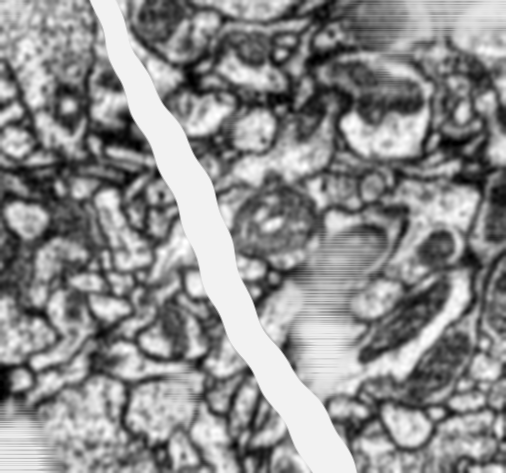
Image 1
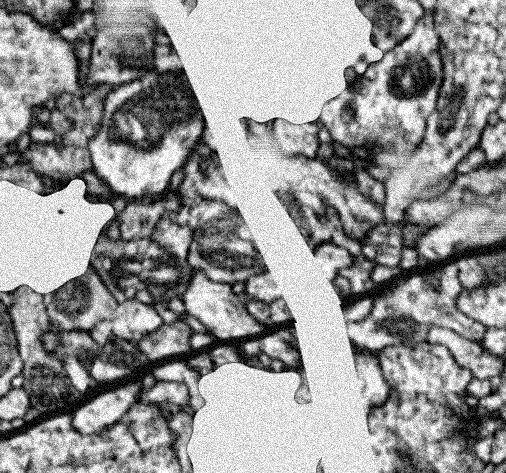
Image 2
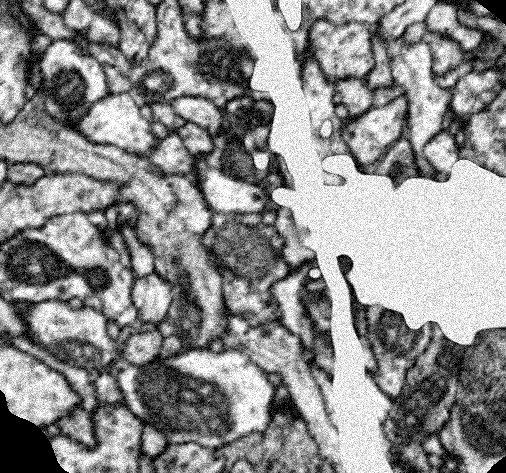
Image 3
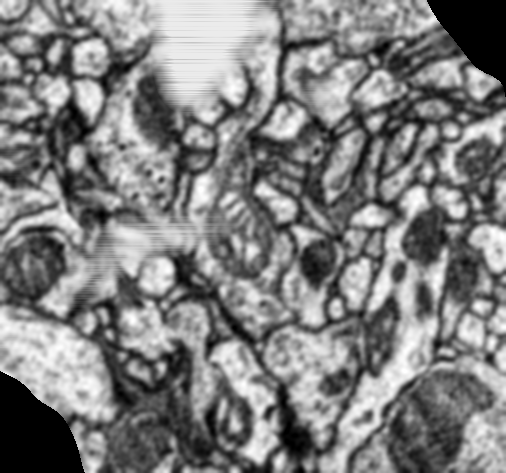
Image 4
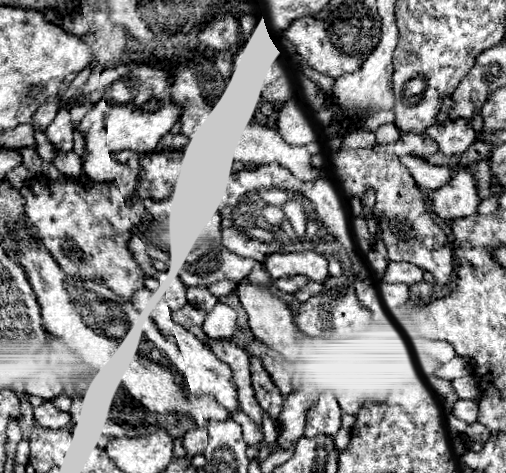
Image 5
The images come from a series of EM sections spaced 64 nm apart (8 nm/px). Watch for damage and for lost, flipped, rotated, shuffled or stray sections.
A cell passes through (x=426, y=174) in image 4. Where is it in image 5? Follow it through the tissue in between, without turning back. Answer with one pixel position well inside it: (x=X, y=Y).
(x=252, y=433)

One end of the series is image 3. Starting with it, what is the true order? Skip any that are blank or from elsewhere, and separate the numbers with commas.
3, 2, 1, 5, 4

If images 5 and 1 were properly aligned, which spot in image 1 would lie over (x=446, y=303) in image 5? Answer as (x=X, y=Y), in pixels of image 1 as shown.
(x=41, y=315)

